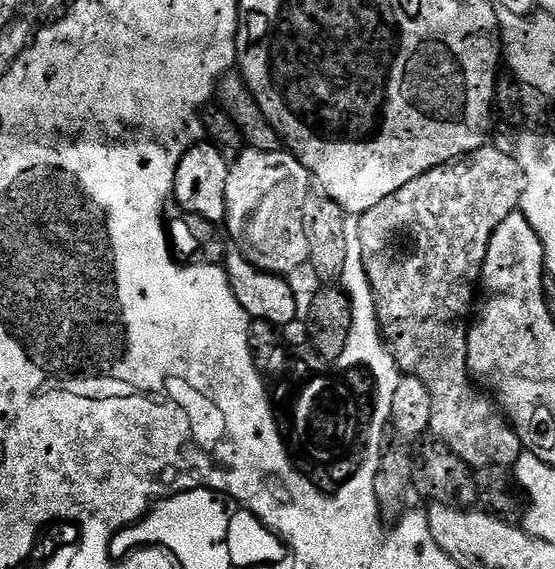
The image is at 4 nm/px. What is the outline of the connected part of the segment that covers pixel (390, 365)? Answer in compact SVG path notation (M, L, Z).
M347 220L345 226L345 241L346 241L346 257L345 266L343 268L341 289L347 293L353 308L352 327L349 330L348 343L345 344L344 352L338 358L336 367L341 370L345 366L355 366L355 364L367 364L373 372L375 378L379 382L381 394L379 401L374 406L376 407L377 427L368 427L370 435L378 435L380 432L388 429L391 420L391 409L393 408L394 393L397 392L397 387L403 377L399 365L396 364L395 357L390 354L390 349L382 338L382 330L379 326L379 317L376 314L375 297L371 291L369 284L369 276L365 272L365 264L361 256L361 232L359 231L358 221Z

